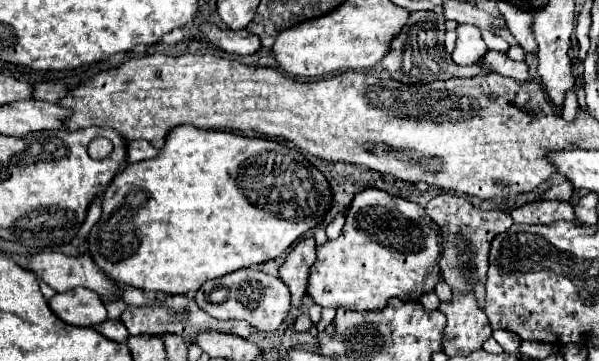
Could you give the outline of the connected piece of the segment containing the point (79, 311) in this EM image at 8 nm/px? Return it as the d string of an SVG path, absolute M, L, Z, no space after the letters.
M77 287L65 293L55 293L47 303L49 309L69 325L91 327L107 319L107 311L101 297L85 287Z

